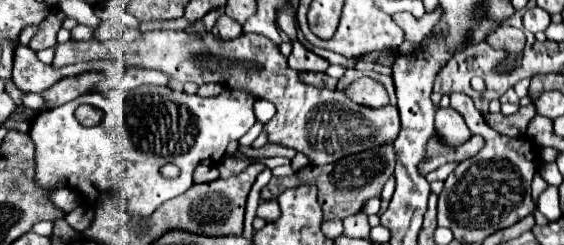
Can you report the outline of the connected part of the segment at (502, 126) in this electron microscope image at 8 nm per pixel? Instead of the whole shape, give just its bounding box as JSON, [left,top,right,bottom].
[485,104,536,136]

